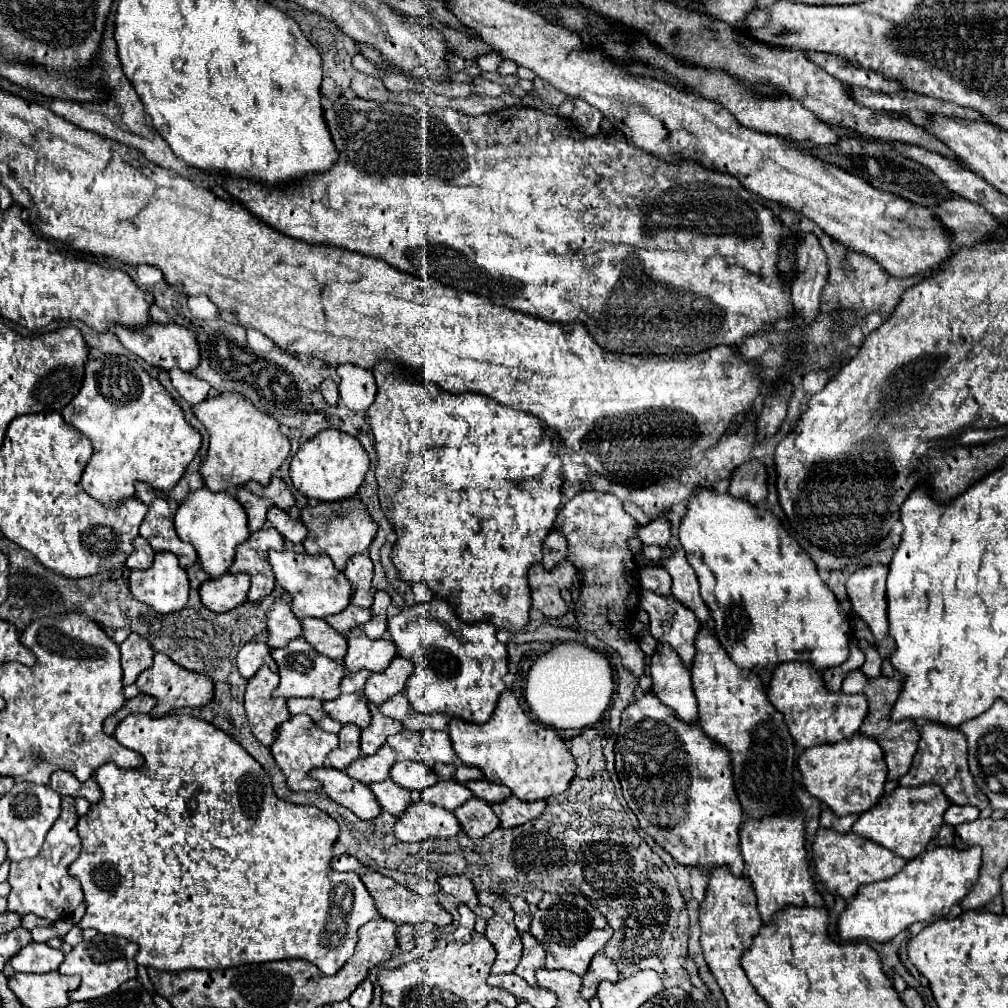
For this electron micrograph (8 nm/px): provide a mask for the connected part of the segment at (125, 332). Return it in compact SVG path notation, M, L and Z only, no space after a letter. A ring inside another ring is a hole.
M150 322L146 328L140 328L140 330L130 330L130 328L116 326L114 332L116 332L118 340L132 354L140 356L150 366L164 368L164 370L180 368L184 372L192 372L200 364L200 346L198 346L198 340L196 340L194 332L190 332L186 326L180 326L180 324L154 324L154 322Z

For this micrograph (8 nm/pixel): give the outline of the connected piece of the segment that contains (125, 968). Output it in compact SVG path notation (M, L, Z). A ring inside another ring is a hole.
M96 934L92 940L84 940L78 946L74 946L72 952L64 956L64 962L58 968L60 974L78 974L82 978L82 984L74 992L70 992L68 998L72 1002L100 998L114 992L122 982L136 978L136 970L138 970L138 964L134 962L136 952L138 948L136 944L132 944L132 940L104 936L104 934Z

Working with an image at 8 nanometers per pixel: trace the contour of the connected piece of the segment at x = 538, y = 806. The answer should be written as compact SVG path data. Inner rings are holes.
M510 796L504 802L492 804L494 814L500 818L500 826L502 828L512 828L512 826L520 826L528 820L538 818L546 808L544 800L536 800L536 802L524 802L516 796Z

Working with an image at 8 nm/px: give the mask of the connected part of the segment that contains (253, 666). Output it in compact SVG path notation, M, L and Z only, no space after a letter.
M262 632L258 636L254 636L248 644L244 644L238 652L238 672L248 680L252 678L260 666L268 666L270 670L276 672L276 662L270 656L270 648L266 646L268 634Z

